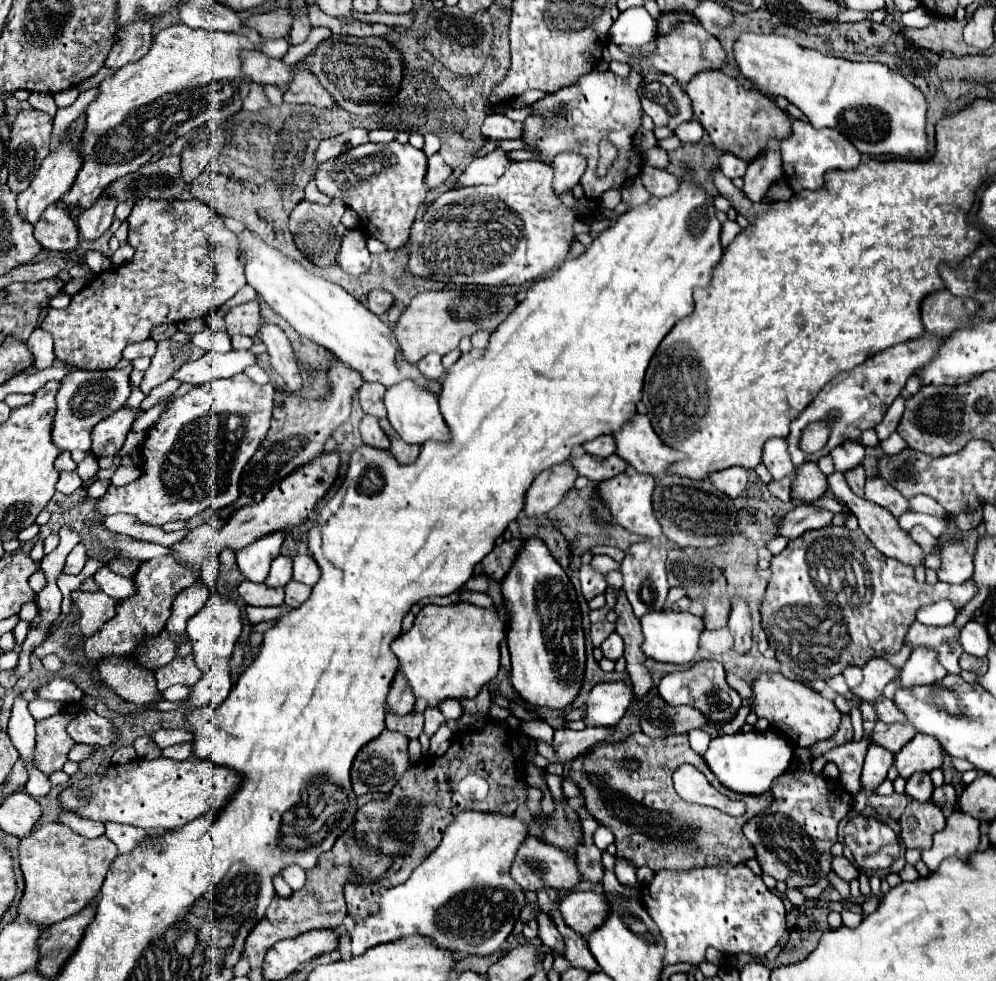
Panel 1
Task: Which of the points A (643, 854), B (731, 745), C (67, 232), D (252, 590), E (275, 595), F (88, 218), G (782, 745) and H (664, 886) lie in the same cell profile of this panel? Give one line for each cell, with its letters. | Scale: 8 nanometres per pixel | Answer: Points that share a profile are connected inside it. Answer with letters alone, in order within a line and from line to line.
A
B G
C
D E
F
H

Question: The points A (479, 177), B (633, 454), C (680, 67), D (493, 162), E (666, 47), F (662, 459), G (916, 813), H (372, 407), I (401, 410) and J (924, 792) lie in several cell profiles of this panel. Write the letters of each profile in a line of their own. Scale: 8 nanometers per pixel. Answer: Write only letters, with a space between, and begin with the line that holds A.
A D
B F
C E
G
H
I
J

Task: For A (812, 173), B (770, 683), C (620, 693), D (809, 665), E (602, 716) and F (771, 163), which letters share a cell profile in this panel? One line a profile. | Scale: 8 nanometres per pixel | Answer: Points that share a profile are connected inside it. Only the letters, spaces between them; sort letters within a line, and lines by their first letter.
A
B
C E
D
F

